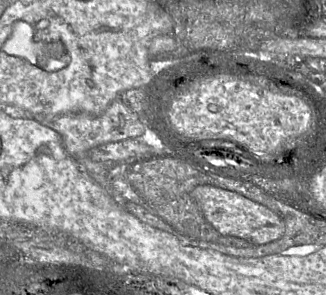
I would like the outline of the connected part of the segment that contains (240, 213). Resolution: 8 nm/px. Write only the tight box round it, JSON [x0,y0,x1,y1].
[191,185,285,244]

